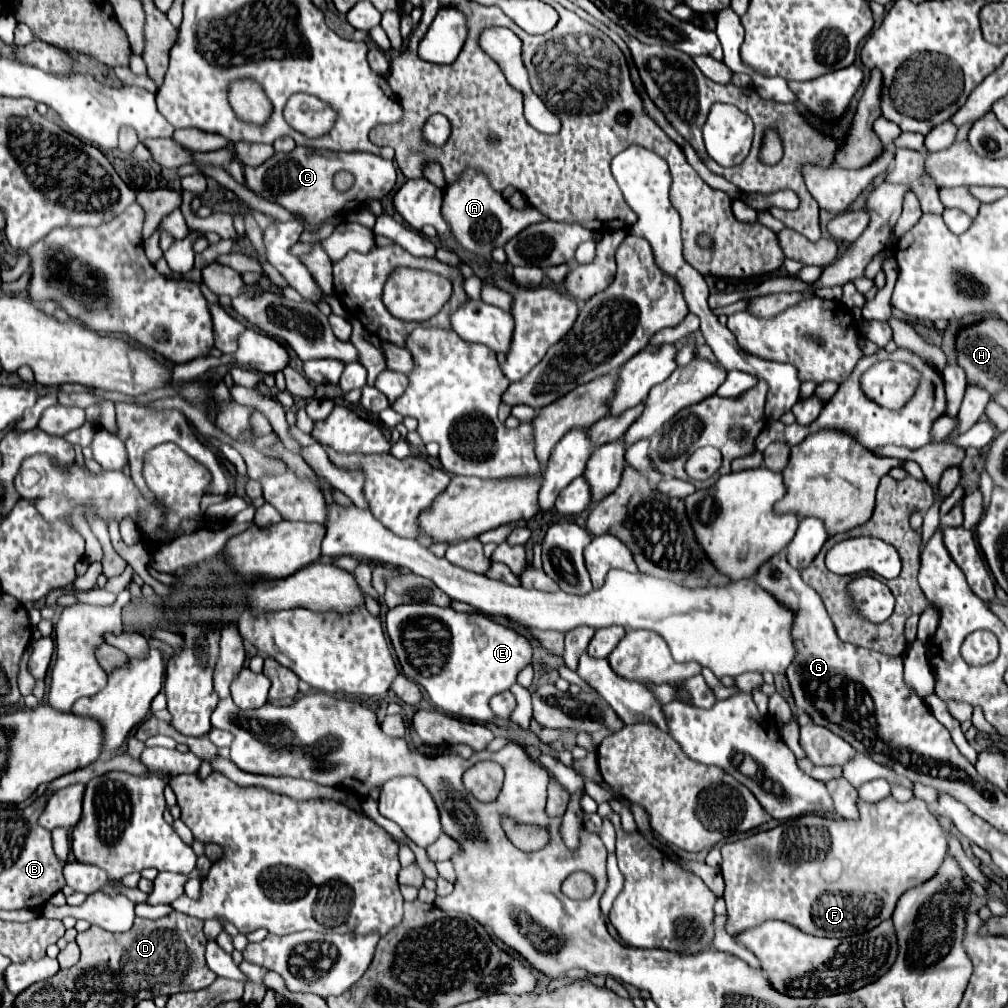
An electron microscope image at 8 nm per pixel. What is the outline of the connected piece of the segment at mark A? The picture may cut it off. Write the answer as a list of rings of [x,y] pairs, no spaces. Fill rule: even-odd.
[[[474,168],[464,170],[462,176],[452,186],[446,188],[442,202],[442,216],[452,228],[456,242],[460,242],[466,250],[478,256],[486,256],[494,248],[504,246],[526,226],[546,220],[546,216],[538,214],[538,210],[532,210],[532,206],[528,206],[526,210],[514,210],[496,190],[492,190],[488,176]]]

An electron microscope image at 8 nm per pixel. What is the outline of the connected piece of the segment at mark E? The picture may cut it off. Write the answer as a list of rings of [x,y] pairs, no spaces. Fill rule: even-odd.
[[[402,604],[388,610],[386,630],[402,672],[410,680],[420,682],[442,712],[474,722],[492,722],[496,718],[488,700],[508,690],[516,682],[518,672],[530,664],[532,658],[532,646],[524,636],[480,612],[456,612],[434,604]],[[478,658],[480,664],[474,664]]]

